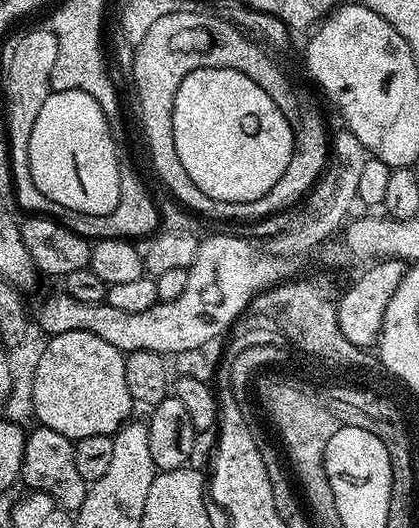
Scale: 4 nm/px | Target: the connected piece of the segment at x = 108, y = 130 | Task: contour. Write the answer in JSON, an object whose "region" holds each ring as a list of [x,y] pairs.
{"region":[[[59,91],[58,93],[50,93],[49,98],[43,103],[43,107],[39,107],[39,116],[35,119],[35,136],[29,144],[29,166],[33,168],[33,178],[38,183],[45,183],[49,177],[49,189],[47,185],[47,195],[55,203],[59,203],[59,207],[67,207],[76,213],[83,215],[107,215],[111,211],[115,211],[115,203],[119,203],[119,191],[121,190],[121,166],[122,158],[117,158],[117,145],[113,142],[114,130],[111,128],[109,121],[105,117],[105,112],[99,107],[99,103],[95,103],[95,99],[91,99],[91,95],[87,95],[83,91]]]}

